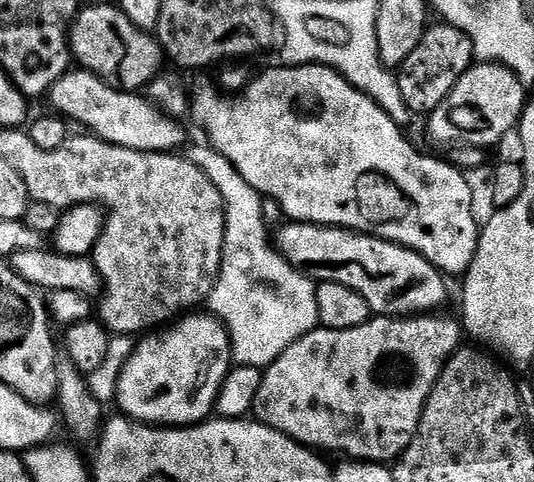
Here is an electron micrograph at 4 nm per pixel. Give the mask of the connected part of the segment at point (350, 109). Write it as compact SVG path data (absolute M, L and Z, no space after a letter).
M285 65L281 69L269 69L252 78L244 89L236 95L222 95L218 86L197 85L191 89L191 120L206 133L208 144L219 150L235 167L235 171L244 179L250 187L262 198L270 197L279 203L285 212L286 218L293 223L304 223L307 225L332 225L339 229L351 229L358 233L368 233L375 237L381 237L384 241L393 241L396 245L406 245L414 249L419 255L423 255L442 274L458 273L464 275L469 272L471 263L475 259L477 250L477 238L479 236L479 221L473 214L473 189L464 172L456 164L448 165L437 157L428 157L420 153L411 142L405 138L406 130L383 111L363 91L356 89L342 73L327 67L326 65Z

